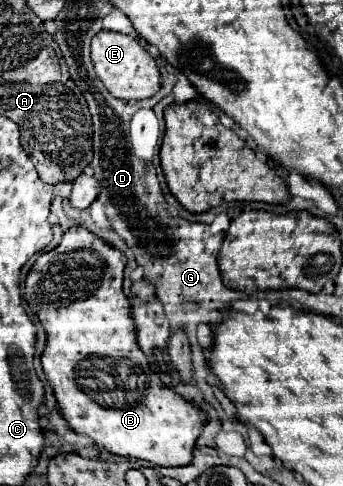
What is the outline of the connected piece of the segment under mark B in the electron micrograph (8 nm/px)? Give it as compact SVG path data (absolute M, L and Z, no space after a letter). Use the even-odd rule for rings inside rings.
M69 228L65 234L63 234L63 240L57 248L49 250L49 252L43 252L35 264L31 266L29 274L27 274L27 280L25 280L25 300L27 304L31 306L31 310L35 310L39 322L43 324L45 332L47 332L47 344L45 344L45 350L41 354L41 364L43 364L43 372L53 388L53 394L55 394L55 400L59 404L59 410L61 410L61 416L65 418L65 422L69 424L69 428L73 432L77 432L79 436L85 436L85 438L91 438L97 446L105 448L107 452L111 454L117 454L117 456L125 456L125 458L139 458L139 460L147 460L151 464L157 464L157 466L185 466L191 462L191 456L193 456L193 446L195 446L195 440L201 432L201 426L203 422L207 420L207 416L193 404L189 404L187 400L183 400L181 396L177 396L171 388L167 388L155 374L151 376L151 370L147 366L147 358L143 356L141 348L137 346L137 338L135 338L135 326L131 322L131 316L129 316L129 310L131 310L131 304L129 300L125 298L121 286L123 286L123 268L125 268L125 262L127 258L123 256L123 252L111 248L107 242L103 242L101 238L97 238L95 234L91 234L89 230L85 228Z

